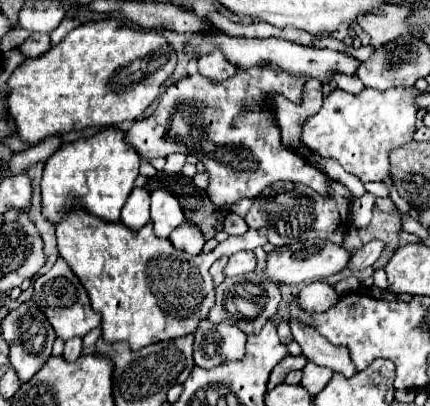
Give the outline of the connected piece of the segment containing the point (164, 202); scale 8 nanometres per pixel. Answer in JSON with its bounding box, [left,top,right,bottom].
[152,189,184,237]

